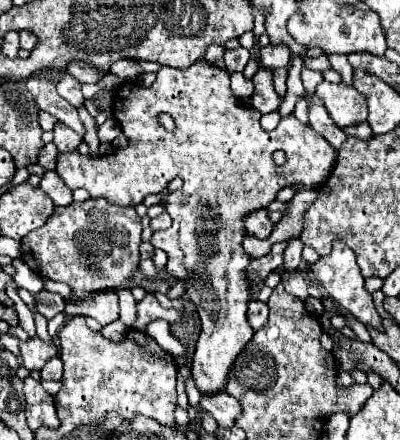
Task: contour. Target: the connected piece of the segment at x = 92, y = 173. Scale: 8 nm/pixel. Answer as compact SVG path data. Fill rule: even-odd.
M204 59L196 61L192 67L182 69L182 71L178 71L178 69L168 66L161 66L158 73L156 73L156 77L158 77L158 79L156 79L150 87L140 87L140 85L136 85L136 83L126 83L126 85L122 85L122 87L116 91L116 95L114 95L114 117L116 117L118 123L122 125L124 135L130 139L130 145L128 145L128 147L114 151L114 155L90 155L90 153L88 153L88 155L82 155L82 153L78 153L78 151L72 151L72 153L58 153L58 159L56 159L56 173L58 173L58 177L60 177L70 189L82 187L82 189L86 189L86 191L90 193L92 199L104 197L106 201L118 203L118 205L124 205L124 207L126 207L126 205L138 205L138 203L142 203L146 195L162 193L162 191L166 189L166 185L168 185L176 175L184 179L182 189L172 191L172 193L166 197L166 205L168 205L168 213L170 213L170 217L172 217L172 225L170 225L170 229L168 229L168 233L166 233L166 245L158 245L158 247L160 247L162 251L168 253L168 263L166 263L168 275L172 275L172 277L176 277L176 279L186 279L186 281L184 281L184 283L186 283L186 295L188 295L188 299L196 305L198 315L200 315L200 321L202 321L202 333L200 333L200 337L198 337L196 351L194 351L194 359L192 359L192 367L190 367L190 369L192 369L194 383L196 383L196 387L198 387L198 391L200 391L202 395L206 395L206 393L220 393L220 391L224 391L224 387L226 387L226 379L228 379L230 367L234 365L236 357L240 355L240 351L246 347L246 343L248 343L248 341L252 339L252 335L254 335L252 327L250 327L248 321L246 321L246 307L248 307L248 301L250 301L250 285L246 285L244 271L246 271L246 265L250 263L250 257L246 257L246 253L242 253L242 237L246 235L246 227L242 225L242 217L244 217L246 213L250 213L250 209L268 207L268 203L274 201L274 195L276 195L282 187L290 187L290 185L318 187L318 185L322 185L322 181L330 175L330 169L334 167L336 149L332 149L330 143L328 143L322 135L318 135L310 125L300 123L294 115L282 117L280 125L278 125L274 131L264 131L264 129L260 127L260 113L258 113L258 109L254 109L254 107L242 107L242 105L238 103L238 99L232 95L228 71L226 71L226 69L220 69L220 67L212 65L212 63L208 63L208 61L204 61ZM162 111L172 113L172 117L174 117L174 121L176 121L176 133L168 133L168 131L164 131L164 129L158 125L158 113L162 113ZM276 149L286 151L286 163L284 163L282 167L276 167L276 165L272 163L272 153L274 153Z

